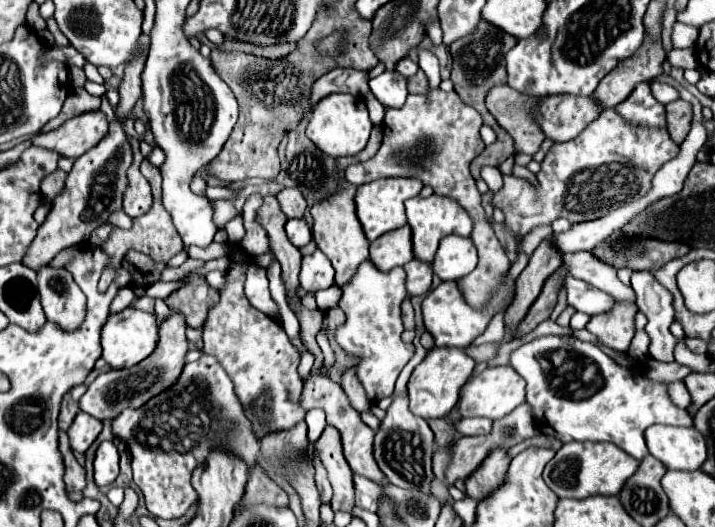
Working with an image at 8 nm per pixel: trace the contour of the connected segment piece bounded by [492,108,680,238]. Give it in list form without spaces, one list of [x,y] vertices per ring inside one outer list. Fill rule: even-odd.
[[[614,108],[604,110],[594,122],[590,122],[574,140],[554,144],[542,162],[542,170],[536,174],[538,186],[516,178],[514,174],[504,174],[504,186],[494,192],[492,206],[504,212],[504,226],[512,232],[514,238],[524,238],[538,226],[552,226],[554,220],[566,218],[572,224],[588,222],[606,216],[608,212],[626,206],[634,200],[644,198],[652,190],[654,174],[672,158],[676,158],[680,146],[674,144],[666,130],[648,130],[648,128],[634,128],[626,124]]]

